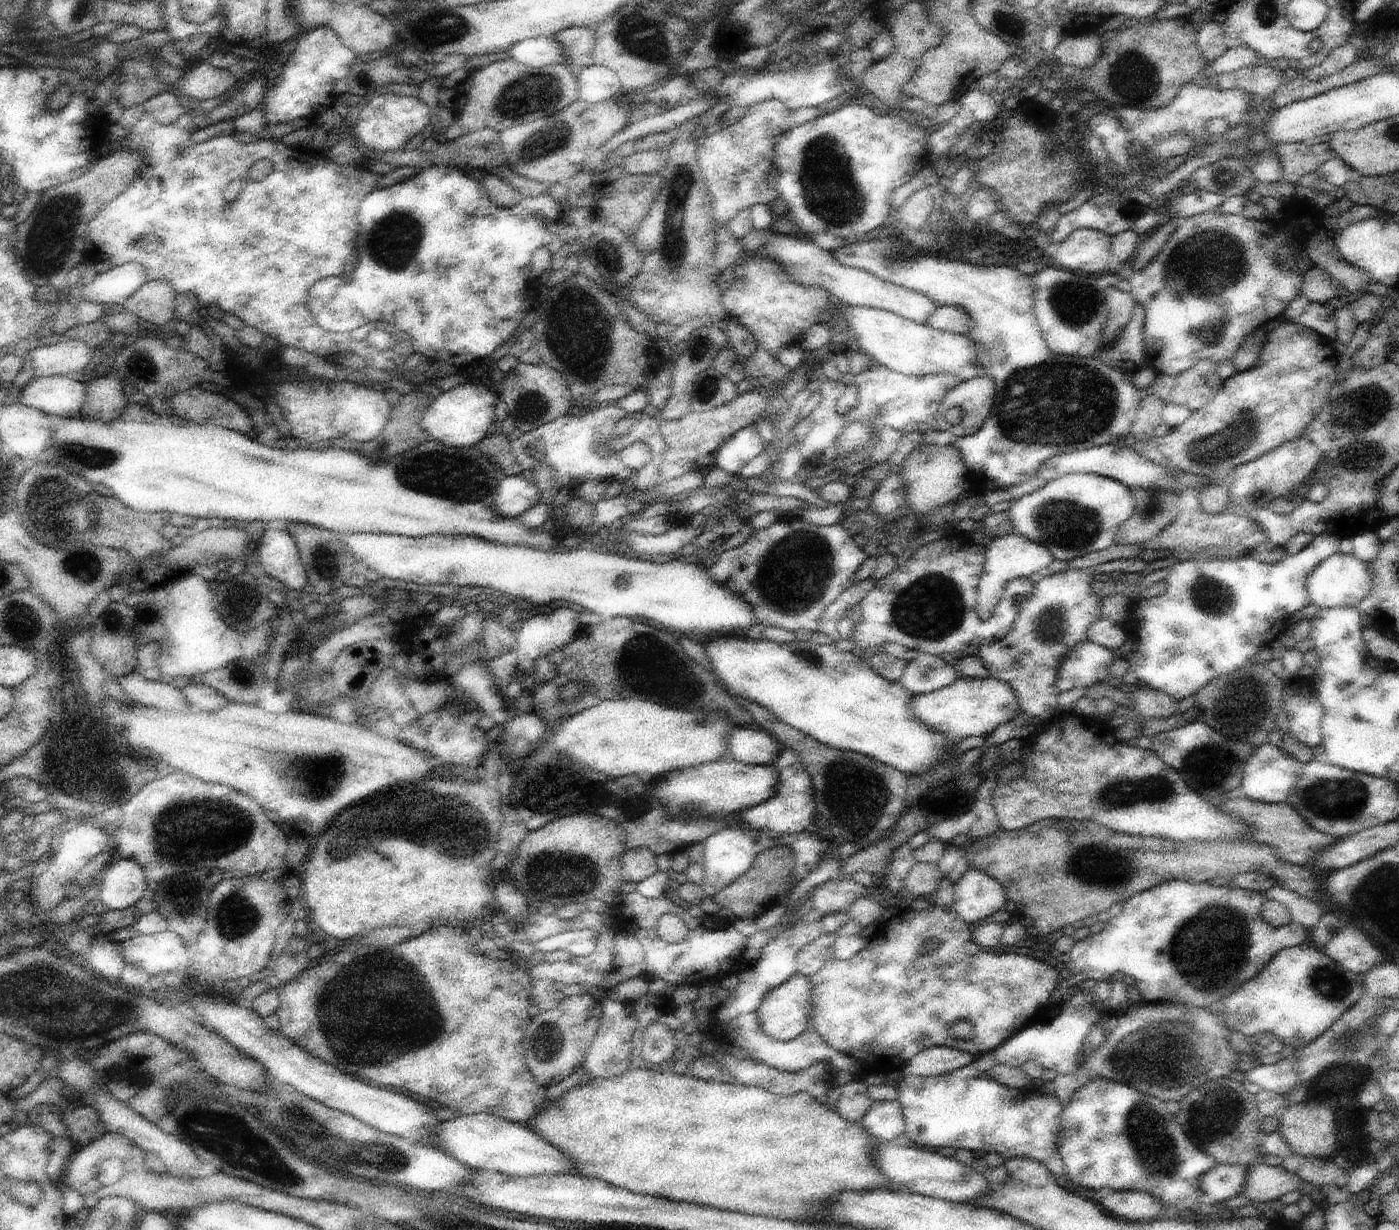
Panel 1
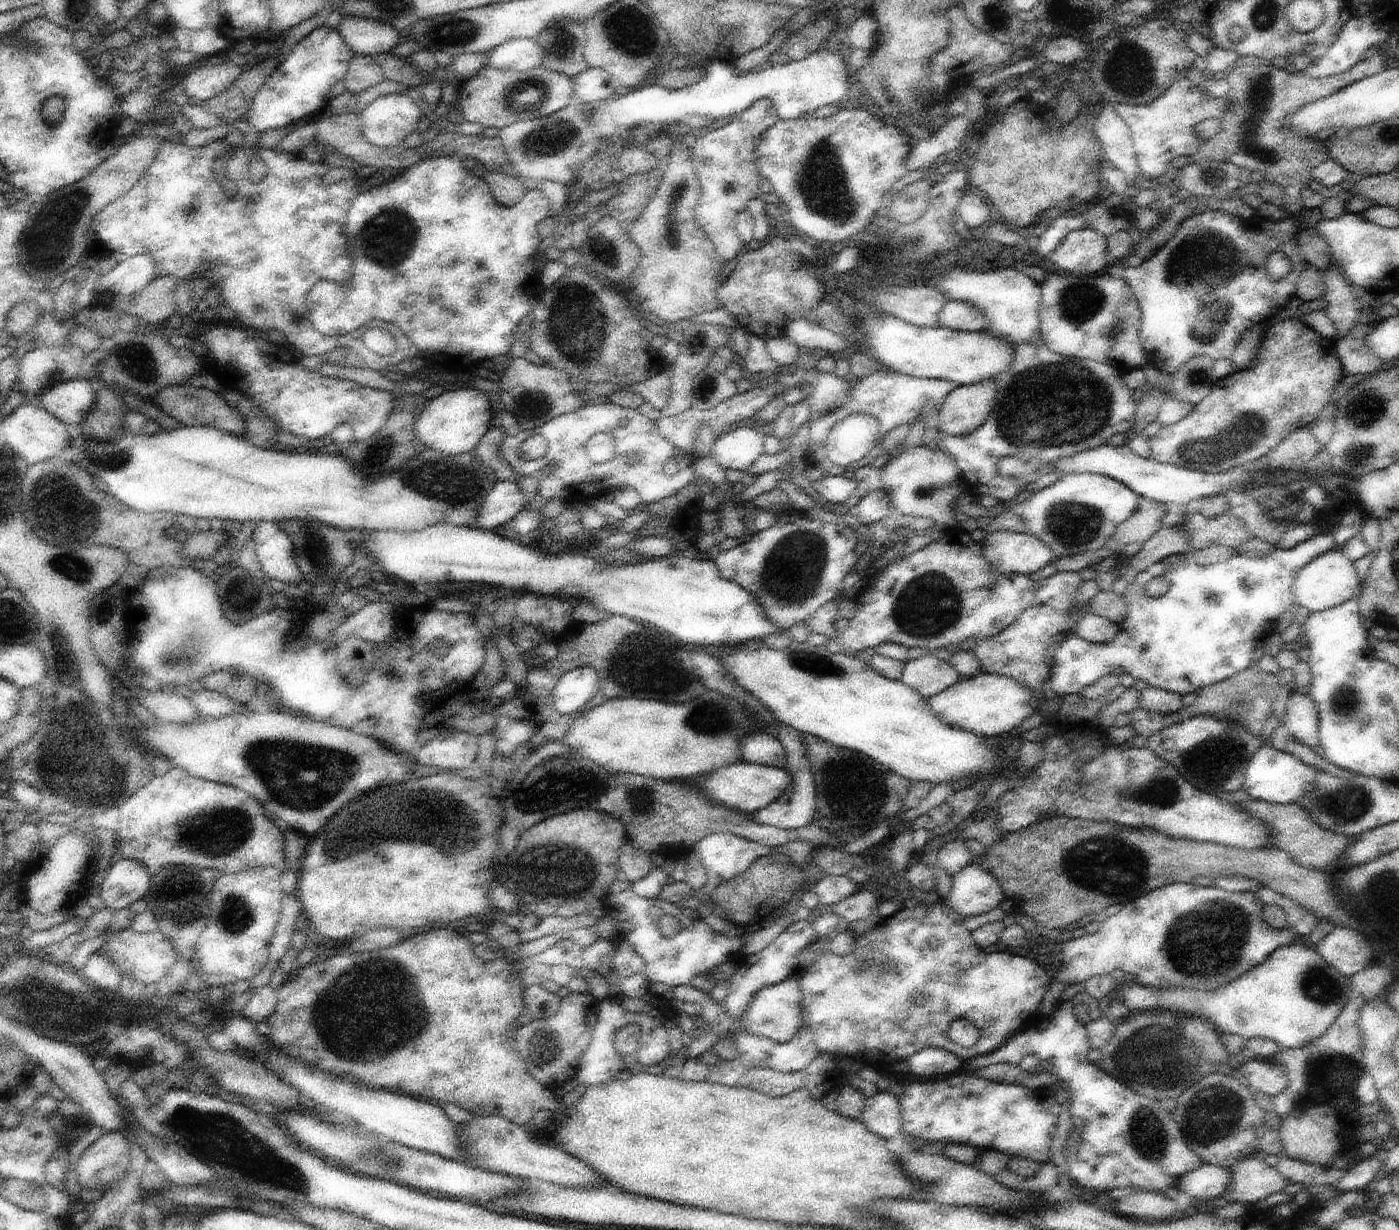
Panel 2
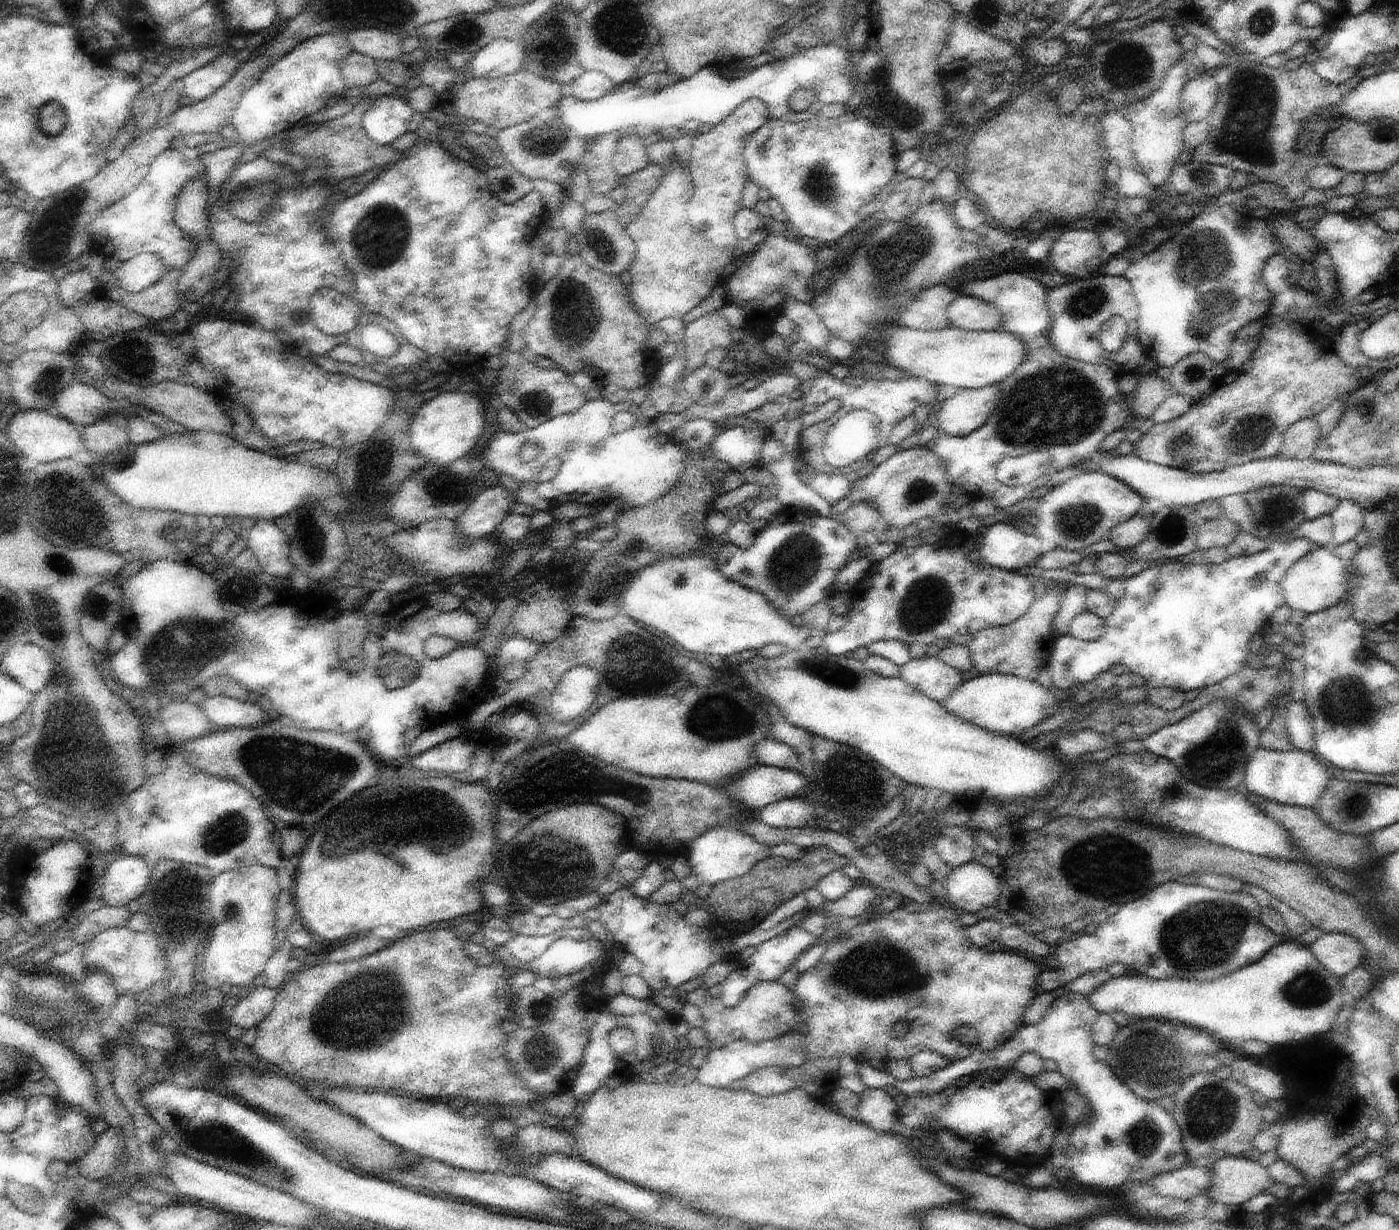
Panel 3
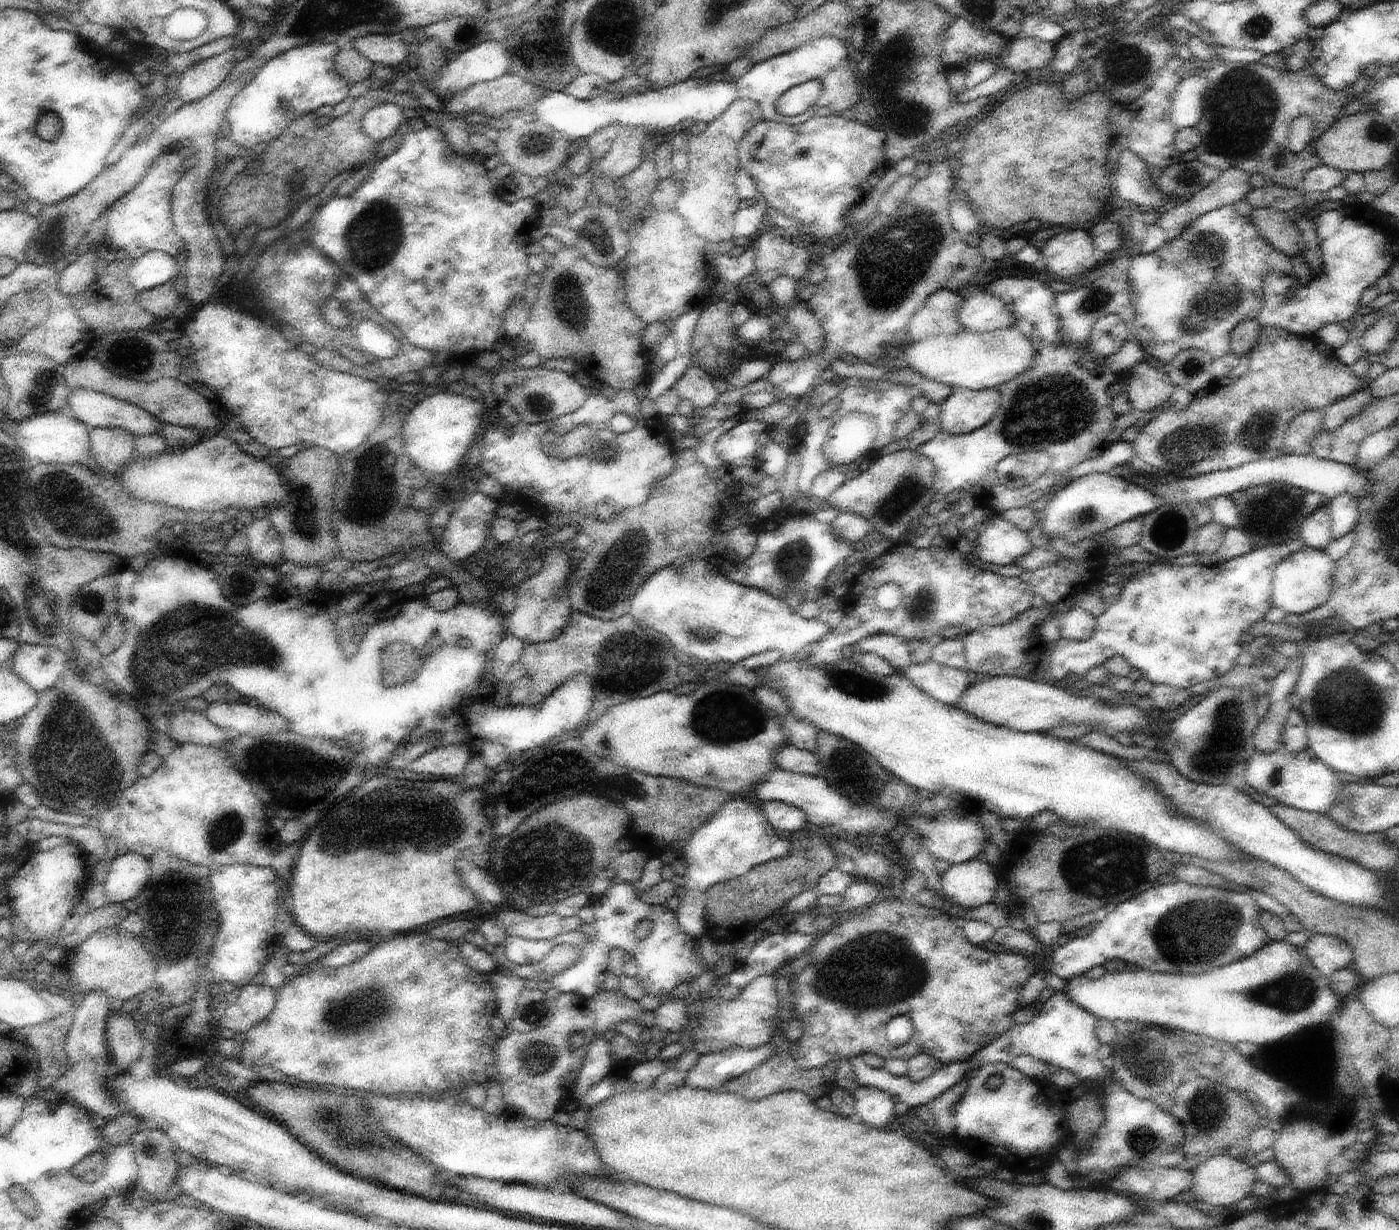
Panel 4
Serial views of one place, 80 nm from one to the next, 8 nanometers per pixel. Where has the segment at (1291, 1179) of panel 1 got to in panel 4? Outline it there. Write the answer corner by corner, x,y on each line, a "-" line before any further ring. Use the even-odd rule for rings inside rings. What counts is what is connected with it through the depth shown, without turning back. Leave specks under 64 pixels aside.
1216,1155
1209,1158
1204,1164
1191,1170
1194,1175
1195,1183
1191,1192
1198,1201
1206,1202
1220,1208
1234,1208
1240,1200
1252,1195
1252,1188
1259,1180
1256,1167
1250,1166
1244,1158
1234,1158
1230,1155

